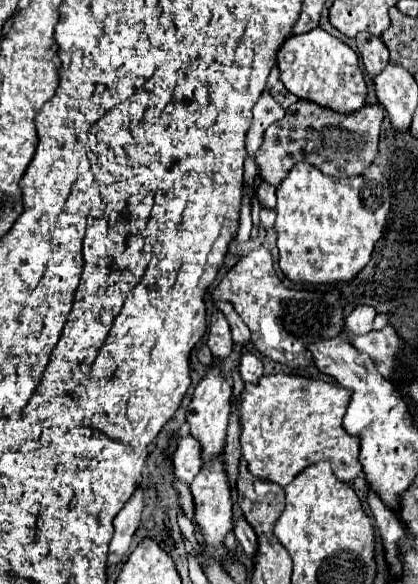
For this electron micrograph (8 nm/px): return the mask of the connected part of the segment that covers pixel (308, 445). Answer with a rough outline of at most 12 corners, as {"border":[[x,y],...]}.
{"border":[[275,374],[235,398],[241,452],[287,486],[333,462],[349,482],[359,440],[341,426],[351,392]]}

